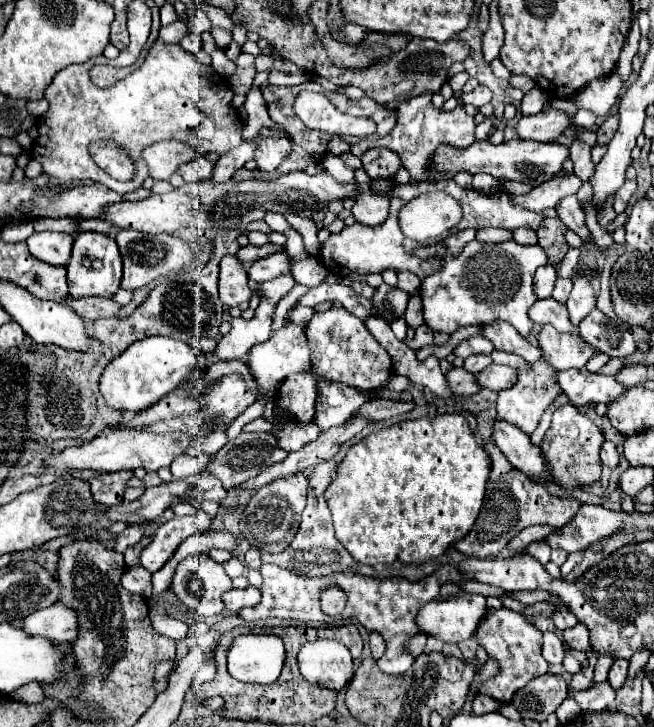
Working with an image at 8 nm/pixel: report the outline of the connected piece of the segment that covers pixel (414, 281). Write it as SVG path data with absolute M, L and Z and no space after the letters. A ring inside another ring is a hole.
M393 270L395 274L397 274L397 286L399 288L405 288L405 292L409 294L409 296L415 296L419 294L419 284L421 284L421 280L417 274L413 274L413 272L409 272L409 270Z

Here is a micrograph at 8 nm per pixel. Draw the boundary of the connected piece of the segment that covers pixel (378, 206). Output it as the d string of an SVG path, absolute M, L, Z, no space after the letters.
M363 168L355 170L355 180L357 180L357 196L353 204L355 220L365 226L379 226L387 218L391 196L375 196L375 192L367 192L369 176L363 172Z

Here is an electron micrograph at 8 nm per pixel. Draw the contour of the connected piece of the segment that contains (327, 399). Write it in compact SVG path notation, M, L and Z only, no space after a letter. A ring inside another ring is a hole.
M321 380L315 406L315 422L321 430L339 426L347 422L353 412L367 400L369 396L365 396L365 392L359 392L347 384L327 384Z

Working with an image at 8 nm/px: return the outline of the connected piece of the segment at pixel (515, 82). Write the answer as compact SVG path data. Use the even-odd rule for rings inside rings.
M511 76L511 80L509 80L509 84L511 86L515 86L515 88L519 88L519 90L523 90L523 92L529 92L531 88L535 88L535 80L531 80L529 76Z

